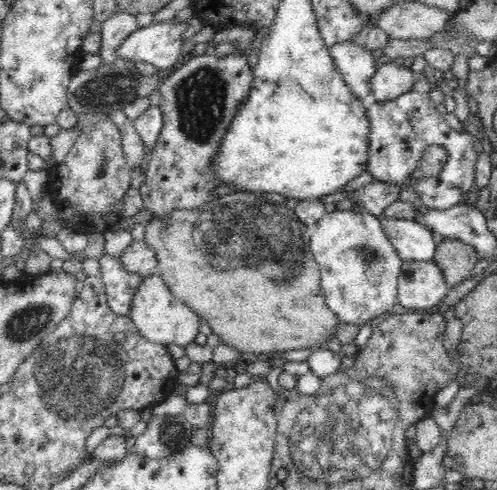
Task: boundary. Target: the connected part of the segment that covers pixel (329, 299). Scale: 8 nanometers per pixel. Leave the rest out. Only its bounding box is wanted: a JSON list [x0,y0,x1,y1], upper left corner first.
[311,210,403,326]

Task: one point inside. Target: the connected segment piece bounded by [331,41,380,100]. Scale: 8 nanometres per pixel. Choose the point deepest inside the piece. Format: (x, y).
(357, 65)

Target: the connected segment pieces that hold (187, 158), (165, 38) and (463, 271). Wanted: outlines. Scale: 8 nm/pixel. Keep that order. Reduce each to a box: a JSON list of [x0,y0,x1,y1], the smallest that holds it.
[[140,51,254,217],[120,19,190,70],[433,239,479,289]]

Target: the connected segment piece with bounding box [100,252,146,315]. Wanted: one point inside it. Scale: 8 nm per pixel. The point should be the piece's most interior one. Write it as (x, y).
(121, 284)

